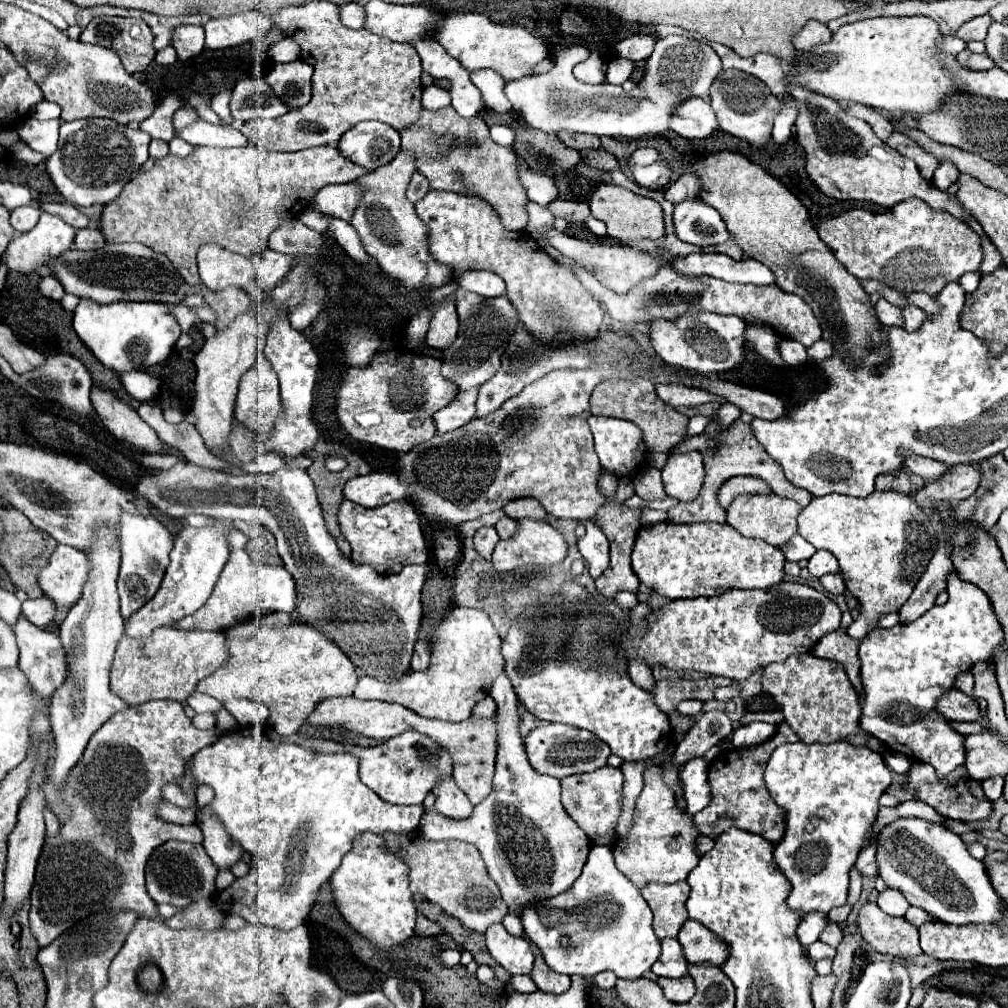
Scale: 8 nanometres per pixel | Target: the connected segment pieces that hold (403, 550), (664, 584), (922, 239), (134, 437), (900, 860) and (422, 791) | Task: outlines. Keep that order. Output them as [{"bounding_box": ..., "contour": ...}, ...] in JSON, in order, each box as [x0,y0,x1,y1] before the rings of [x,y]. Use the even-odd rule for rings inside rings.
[{"bounding_box":[337,499,427,575],"contour":[[[345,499],[337,511],[339,527],[343,537],[353,549],[353,561],[359,565],[369,565],[381,575],[399,573],[405,565],[427,563],[427,547],[419,523],[419,515],[407,501],[393,501],[375,509],[359,507]]]},{"bounding_box":[631,521,785,599],"contour":[[[663,521],[653,527],[641,527],[631,555],[631,565],[641,583],[659,595],[669,599],[695,599],[695,597],[715,597],[729,589],[767,589],[783,583],[783,563],[785,557],[779,547],[763,543],[761,539],[747,539],[731,525],[719,523],[695,523],[695,525],[675,525]]]},{"bounding_box":[817,199,983,295],"contour":[[[909,199],[893,207],[887,213],[871,213],[865,209],[849,209],[841,211],[835,217],[829,217],[817,225],[819,237],[833,249],[835,257],[847,267],[851,275],[857,279],[877,279],[887,283],[897,291],[923,291],[927,295],[937,295],[939,287],[949,281],[959,281],[959,277],[967,271],[979,271],[983,261],[981,237],[967,227],[967,223],[957,221],[947,211],[935,211],[921,199]]]},{"bounding_box":[91,385,163,453],"contour":[[[93,385],[91,403],[101,419],[101,423],[121,441],[145,453],[161,453],[163,443],[157,433],[139,417],[135,409],[117,399],[111,391]]]},{"bounding_box":[877,819,1003,925],"contour":[[[897,819],[887,825],[877,835],[877,863],[879,863],[879,877],[889,887],[899,889],[905,899],[931,913],[935,919],[951,925],[999,925],[1003,923],[1003,899],[991,887],[989,875],[985,873],[985,865],[973,859],[961,841],[961,837],[941,825],[929,823],[925,819]]]},{"bounding_box":[287,731,453,805],"contour":[[[405,731],[393,739],[387,739],[385,743],[377,747],[362,747],[359,745],[341,744],[332,740],[307,738],[301,735],[287,737],[289,741],[297,741],[297,744],[322,753],[348,752],[357,755],[361,759],[361,781],[373,789],[383,801],[393,805],[421,805],[427,793],[443,779],[453,773],[453,759],[447,753],[445,747],[435,743],[431,737],[417,733],[417,731]]]}]

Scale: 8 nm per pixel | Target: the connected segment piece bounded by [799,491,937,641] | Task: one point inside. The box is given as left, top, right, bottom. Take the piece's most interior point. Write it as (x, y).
(883, 542)

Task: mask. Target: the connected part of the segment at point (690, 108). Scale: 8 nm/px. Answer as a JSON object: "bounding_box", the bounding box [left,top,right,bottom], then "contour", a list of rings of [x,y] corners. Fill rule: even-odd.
{"bounding_box":[671,97,720,139],"contour":[[[689,97],[675,109],[671,129],[685,139],[705,139],[720,130],[712,107],[699,97]]]}

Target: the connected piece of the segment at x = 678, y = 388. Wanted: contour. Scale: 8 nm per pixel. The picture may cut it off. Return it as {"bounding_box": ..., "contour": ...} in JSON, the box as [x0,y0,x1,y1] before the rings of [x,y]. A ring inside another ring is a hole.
{"bounding_box":[657,383,725,407],"contour":[[[661,383],[657,385],[657,395],[671,407],[679,407],[679,405],[703,405],[703,403],[709,403],[709,401],[719,401],[719,403],[725,403],[725,399],[709,393],[709,391],[703,391],[703,389],[695,389],[695,387],[689,387],[689,385],[683,385],[683,383]]]}

